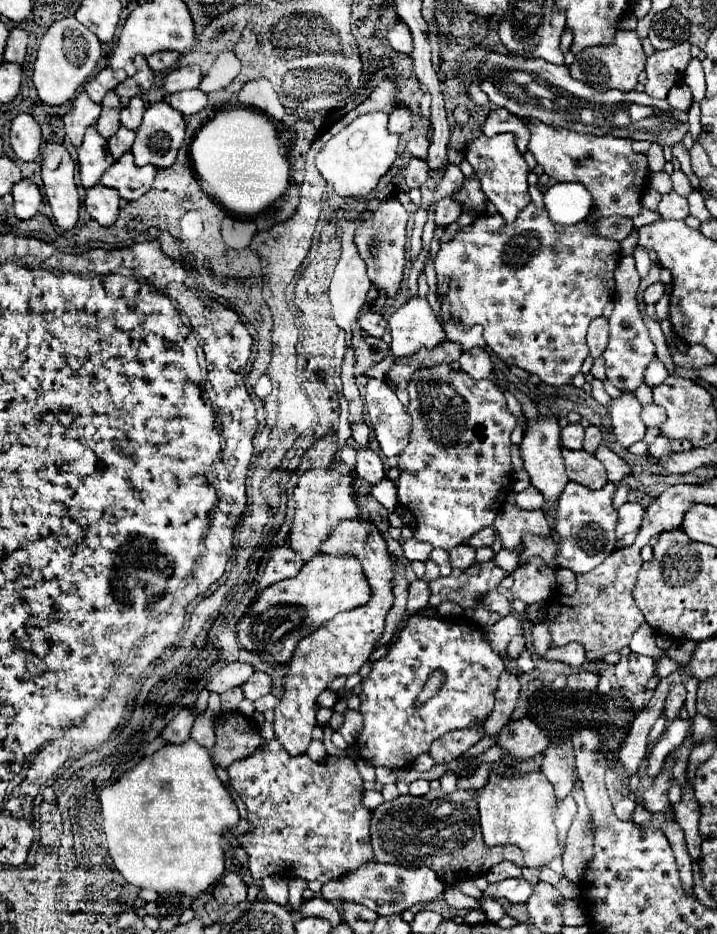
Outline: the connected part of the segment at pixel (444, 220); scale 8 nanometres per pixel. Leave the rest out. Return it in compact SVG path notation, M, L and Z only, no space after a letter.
M445 196L435 206L435 222L437 222L437 226L453 224L461 216L461 212L463 212L461 204L457 204L457 200L453 200L453 196Z

